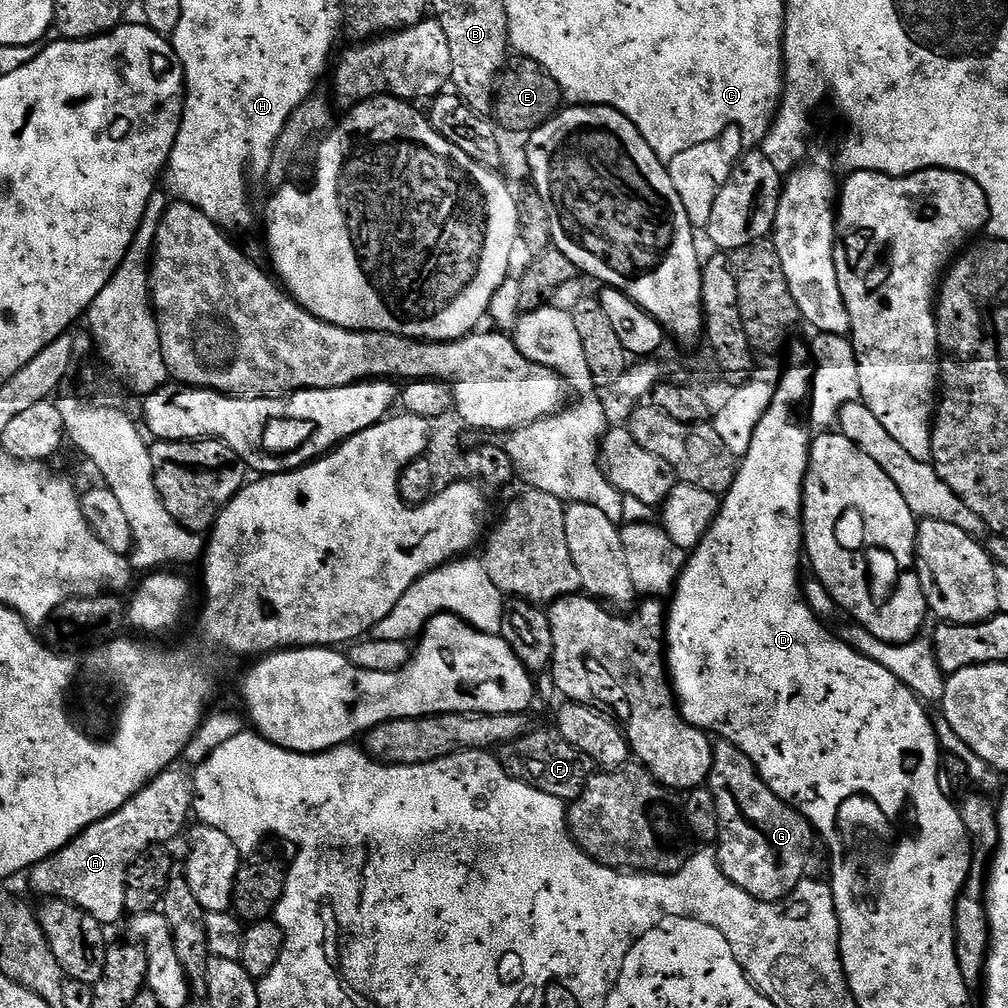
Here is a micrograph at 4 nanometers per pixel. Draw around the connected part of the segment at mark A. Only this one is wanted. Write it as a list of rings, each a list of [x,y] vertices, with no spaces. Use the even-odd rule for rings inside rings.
[[[177,770],[161,772],[130,802],[126,802],[114,814],[94,822],[84,832],[79,832],[70,843],[62,850],[58,850],[50,858],[46,858],[31,869],[32,888],[40,898],[65,900],[78,906],[83,912],[89,912],[99,924],[111,926],[126,916],[124,903],[126,902],[127,870],[141,852],[153,846],[167,845],[167,840],[172,840],[176,835],[185,831],[190,817],[194,812],[194,784]]]

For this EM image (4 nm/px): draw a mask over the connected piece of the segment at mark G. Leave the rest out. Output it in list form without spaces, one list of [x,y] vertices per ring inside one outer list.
[[[717,739],[713,743],[712,769],[708,775],[706,787],[714,794],[714,802],[718,806],[718,822],[720,823],[718,847],[720,849],[715,849],[714,855],[720,861],[722,874],[726,874],[726,878],[730,878],[730,882],[734,882],[734,886],[746,890],[746,894],[750,894],[754,898],[758,898],[759,900],[785,900],[799,886],[801,880],[805,879],[806,858],[810,854],[810,846],[814,843],[814,829],[812,824],[797,808],[792,808],[786,802],[782,802],[782,798],[778,798],[774,794],[774,790],[770,790],[770,786],[766,786],[766,782],[760,777],[758,770],[754,766],[754,762],[750,762],[750,758],[746,758],[746,754],[742,754],[742,750],[738,750],[738,746],[734,746],[728,740]]]

